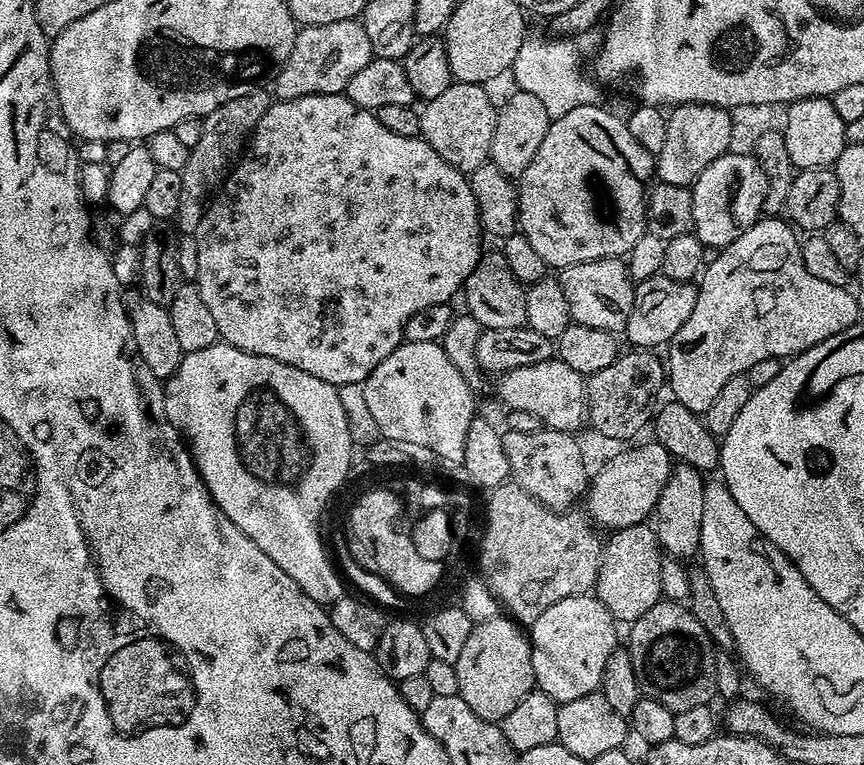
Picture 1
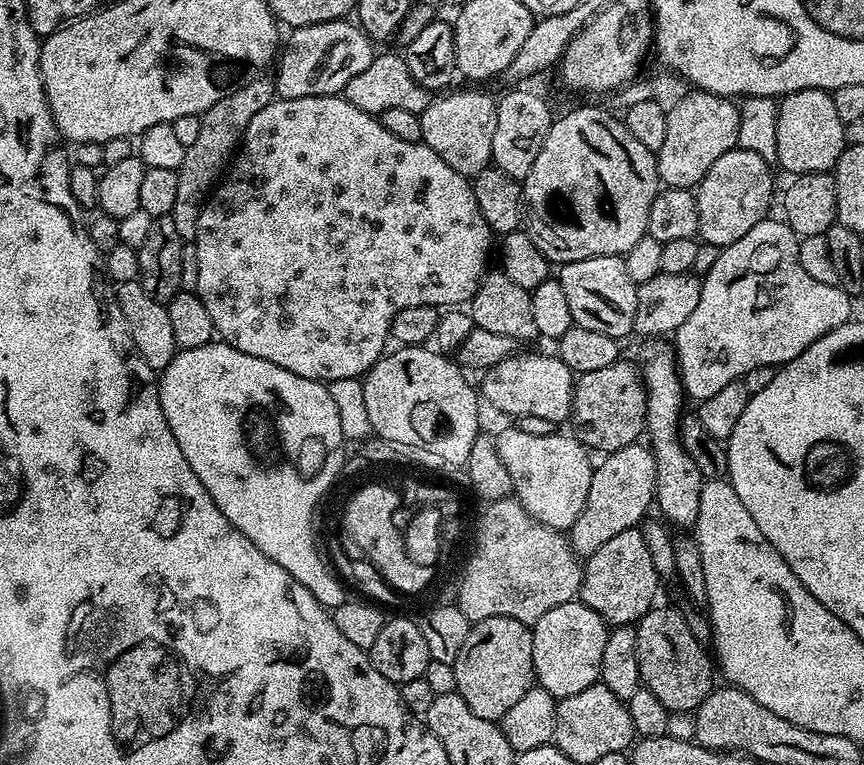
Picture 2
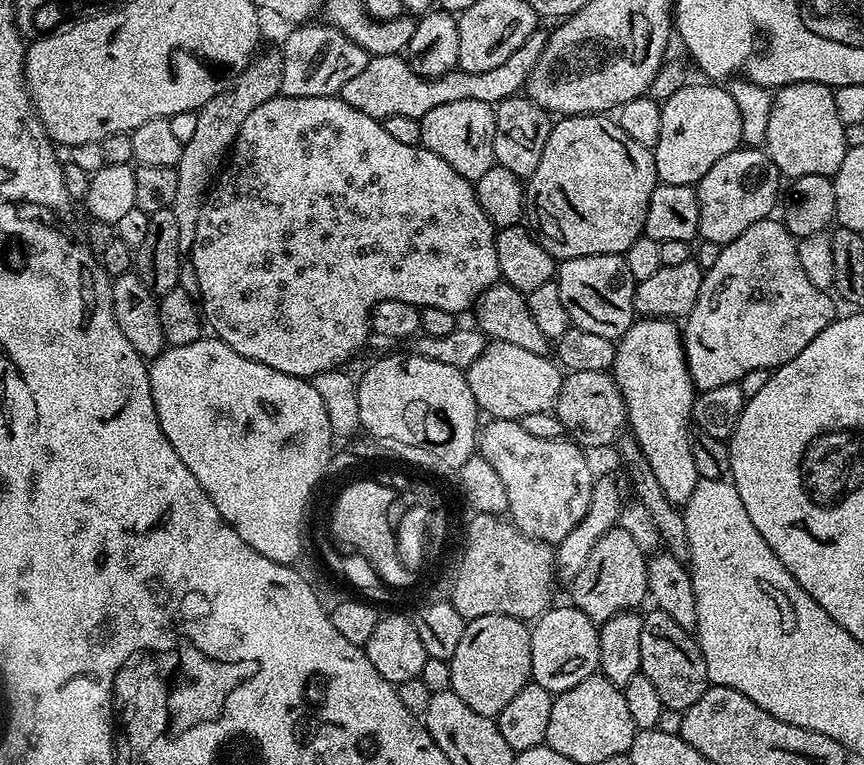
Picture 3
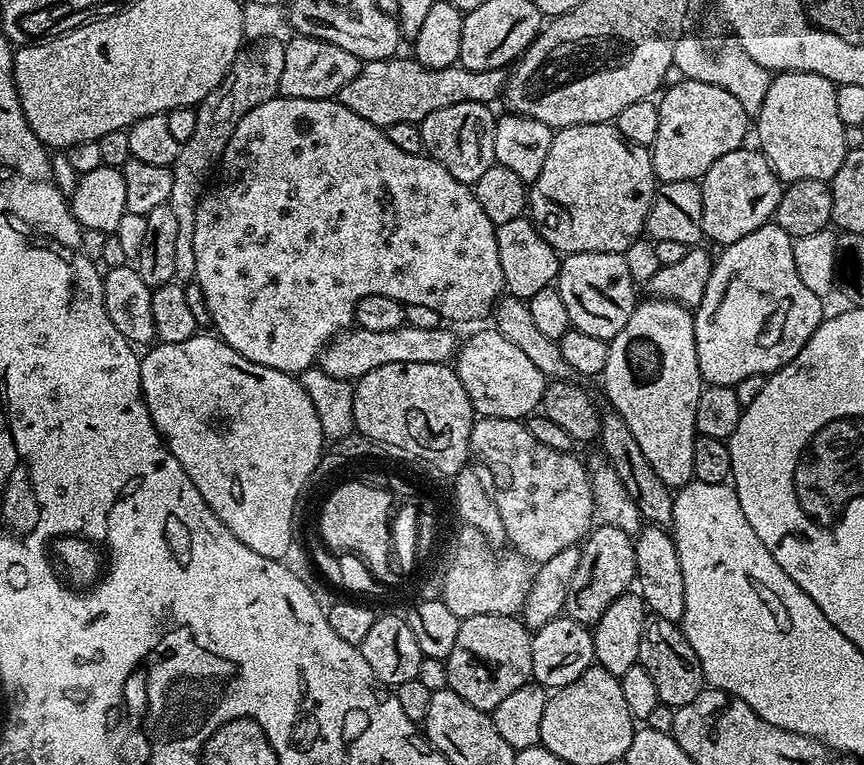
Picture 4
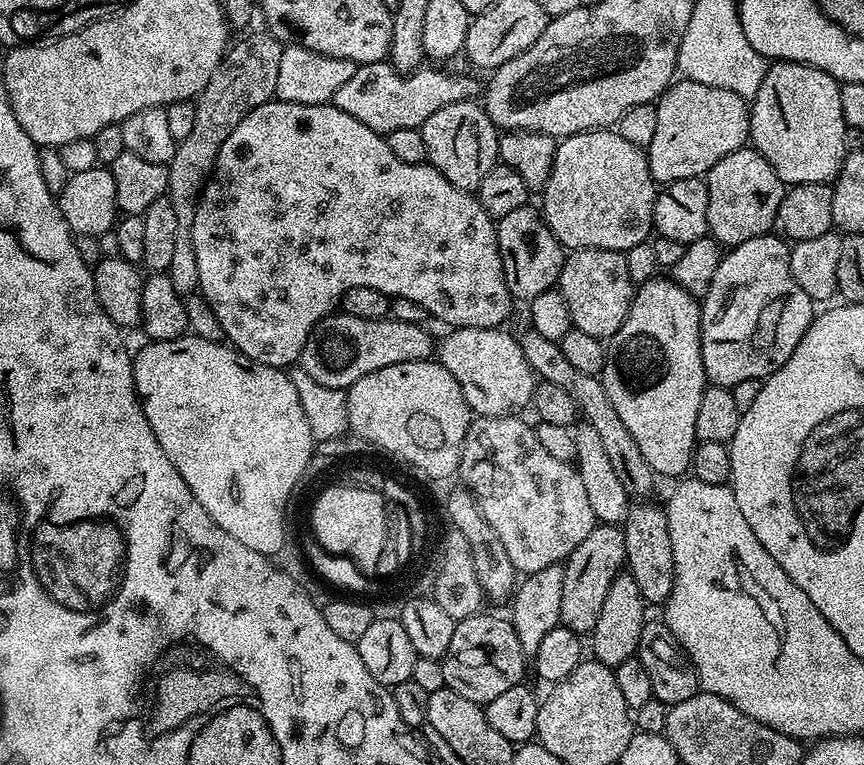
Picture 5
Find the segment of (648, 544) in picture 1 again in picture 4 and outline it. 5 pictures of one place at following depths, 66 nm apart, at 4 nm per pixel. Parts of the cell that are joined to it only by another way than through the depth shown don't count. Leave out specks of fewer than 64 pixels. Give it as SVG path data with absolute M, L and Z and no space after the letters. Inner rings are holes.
M601 523L589 531L579 549L578 570L574 570L574 579L570 581L564 612L579 624L595 626L602 614L606 614L606 606L633 587L636 579L634 540L619 528Z

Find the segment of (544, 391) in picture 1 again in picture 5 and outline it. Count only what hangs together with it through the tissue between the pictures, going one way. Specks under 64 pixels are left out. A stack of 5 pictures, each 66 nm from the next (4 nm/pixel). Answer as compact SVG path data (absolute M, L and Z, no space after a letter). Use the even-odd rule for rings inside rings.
M503 327L499 328L452 328L444 337L439 337L438 343L434 348L435 359L443 366L446 370L450 370L450 374L454 374L454 382L458 382L458 386L462 390L462 394L466 398L468 407L472 409L476 416L510 416L513 414L523 413L523 408L527 409L532 402L532 395L536 389L538 383L538 377L533 372L530 362L526 362L526 354L522 354L522 346L520 345L519 339L515 335L511 336L510 333L504 332Z

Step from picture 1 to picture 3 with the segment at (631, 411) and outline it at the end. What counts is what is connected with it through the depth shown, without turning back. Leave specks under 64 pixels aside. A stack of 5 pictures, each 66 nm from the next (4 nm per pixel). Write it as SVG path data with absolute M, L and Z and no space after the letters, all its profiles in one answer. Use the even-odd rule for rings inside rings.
M611 371L568 372L560 381L554 411L562 422L565 433L585 450L611 449L620 439L628 422L626 402Z

